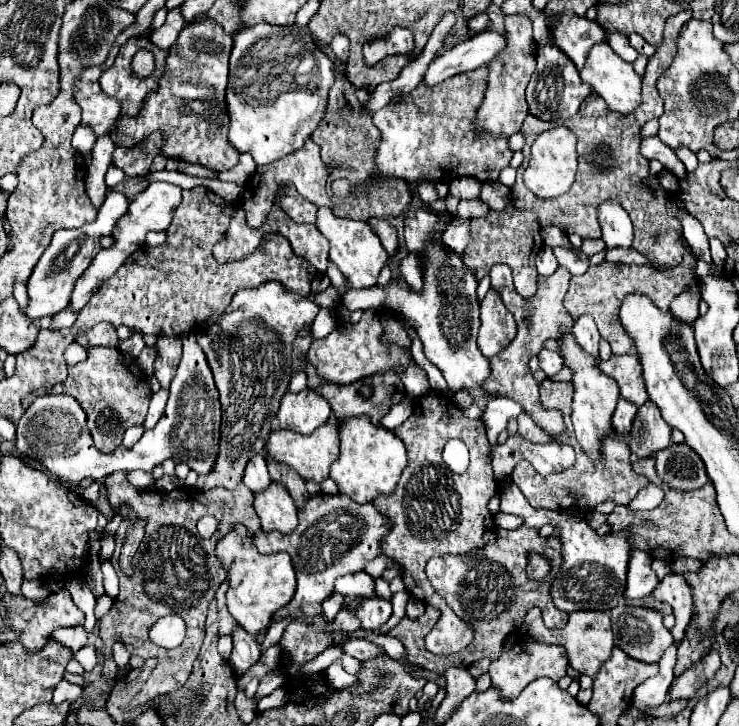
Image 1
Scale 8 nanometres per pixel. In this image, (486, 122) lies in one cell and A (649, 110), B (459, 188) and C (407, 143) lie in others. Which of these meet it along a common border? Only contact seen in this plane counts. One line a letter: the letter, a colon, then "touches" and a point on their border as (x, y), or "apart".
A: touches (522, 121)
B: apart
C: touches (482, 101)

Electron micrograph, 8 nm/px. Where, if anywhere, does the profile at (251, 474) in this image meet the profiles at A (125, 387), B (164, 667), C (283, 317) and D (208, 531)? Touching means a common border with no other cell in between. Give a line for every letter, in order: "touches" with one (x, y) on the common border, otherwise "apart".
A: apart
B: touches (247, 487)
C: touches (246, 463)
D: apart

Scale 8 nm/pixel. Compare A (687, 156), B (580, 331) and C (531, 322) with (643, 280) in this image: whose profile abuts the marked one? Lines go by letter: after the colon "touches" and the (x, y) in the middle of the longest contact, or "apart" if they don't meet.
A: apart
B: touches (593, 321)
C: touches (563, 300)

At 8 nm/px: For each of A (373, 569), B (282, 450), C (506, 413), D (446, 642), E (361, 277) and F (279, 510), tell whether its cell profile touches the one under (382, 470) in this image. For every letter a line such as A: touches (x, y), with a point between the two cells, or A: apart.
A: apart
B: touches (339, 448)
C: apart
D: touches (403, 468)
E: apart
F: apart

